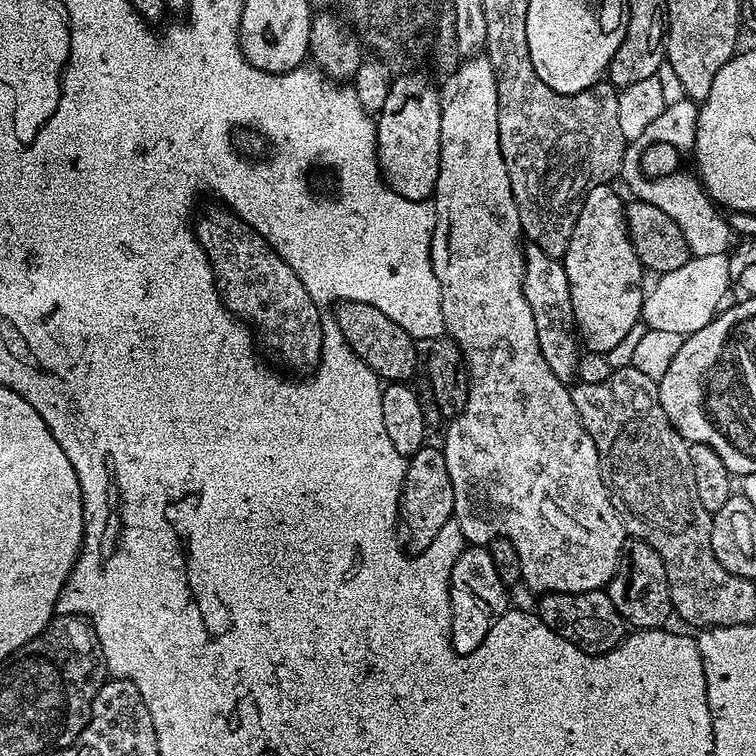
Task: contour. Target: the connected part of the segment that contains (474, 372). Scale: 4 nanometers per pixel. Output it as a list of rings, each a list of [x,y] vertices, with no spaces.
[[[477,54],[463,61],[464,65],[445,82],[440,92],[440,113],[442,114],[442,146],[440,147],[440,169],[438,182],[434,193],[436,221],[434,234],[430,242],[430,258],[434,278],[438,278],[438,290],[442,294],[442,328],[452,337],[464,355],[468,367],[468,397],[462,414],[447,421],[448,429],[444,432],[442,451],[446,458],[446,470],[450,470],[450,482],[454,486],[454,522],[460,528],[460,535],[469,545],[487,546],[492,540],[504,536],[514,542],[514,550],[518,550],[518,559],[522,561],[523,587],[528,587],[535,594],[545,592],[599,592],[607,589],[608,583],[614,578],[616,565],[620,563],[620,551],[626,543],[624,523],[618,518],[614,506],[608,497],[604,479],[600,473],[598,450],[594,446],[594,438],[586,434],[582,422],[578,418],[578,410],[574,410],[572,393],[569,385],[554,378],[554,370],[546,358],[542,358],[542,346],[538,346],[538,334],[534,326],[534,314],[530,314],[530,302],[526,302],[524,293],[524,249],[518,206],[514,202],[514,194],[510,190],[510,174],[506,170],[506,162],[502,158],[502,150],[498,142],[498,82],[494,74],[494,66],[488,61],[487,55]]]

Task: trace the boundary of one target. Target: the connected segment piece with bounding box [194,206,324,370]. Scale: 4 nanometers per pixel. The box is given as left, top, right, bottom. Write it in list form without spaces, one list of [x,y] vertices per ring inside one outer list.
[[[224,206],[219,207],[208,208],[201,216],[199,213],[194,220],[194,231],[196,241],[212,263],[212,273],[216,279],[216,288],[220,291],[221,302],[237,320],[243,320],[253,333],[258,334],[259,343],[263,347],[265,344],[282,363],[292,364],[296,368],[306,366],[308,370],[313,369],[320,363],[324,337],[320,328],[321,309],[310,298],[306,286],[302,286],[298,274],[294,274],[292,267],[265,242],[264,236],[258,234],[235,212]]]

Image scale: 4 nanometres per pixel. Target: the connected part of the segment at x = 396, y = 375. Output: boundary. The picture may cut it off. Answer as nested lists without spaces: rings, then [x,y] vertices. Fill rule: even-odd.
[[[349,300],[339,301],[335,305],[334,319],[338,330],[342,330],[342,338],[374,370],[384,382],[408,382],[416,372],[416,344],[407,327],[394,322],[392,316],[386,315],[381,308],[370,306],[366,302],[350,302]]]

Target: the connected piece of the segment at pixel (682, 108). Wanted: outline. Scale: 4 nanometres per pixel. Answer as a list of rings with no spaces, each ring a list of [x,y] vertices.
[[[679,98],[673,102],[665,103],[662,114],[646,126],[645,132],[634,138],[624,150],[624,161],[620,167],[622,180],[628,183],[631,195],[638,200],[650,202],[650,206],[658,206],[662,214],[666,214],[682,230],[682,238],[686,238],[686,246],[692,256],[705,256],[706,254],[728,254],[734,247],[734,233],[727,222],[725,215],[717,208],[711,196],[704,190],[703,184],[691,171],[677,170],[668,176],[660,176],[651,180],[640,165],[642,154],[650,146],[658,142],[667,142],[682,154],[688,154],[696,147],[696,123],[700,109],[697,101]]]

